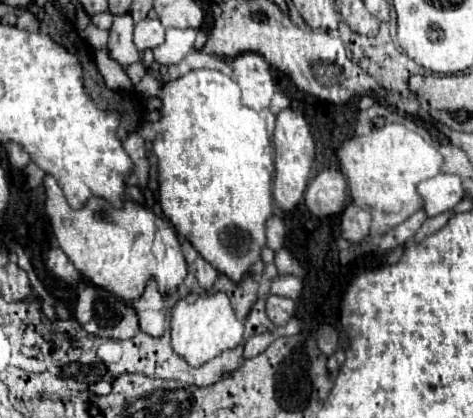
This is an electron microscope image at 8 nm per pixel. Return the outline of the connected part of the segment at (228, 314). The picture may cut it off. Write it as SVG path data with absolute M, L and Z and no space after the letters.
M222 293L216 295L188 295L180 299L172 309L172 349L188 365L200 367L218 357L226 349L234 349L242 343L244 325L236 319L230 299Z

